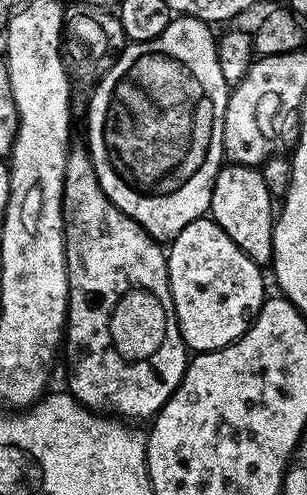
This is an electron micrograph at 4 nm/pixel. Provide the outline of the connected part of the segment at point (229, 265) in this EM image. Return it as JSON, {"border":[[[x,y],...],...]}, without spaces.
{"border":[[[208,216],[192,221],[167,249],[169,286],[181,338],[197,353],[210,353],[249,330],[266,301],[262,266],[255,264]]]}

